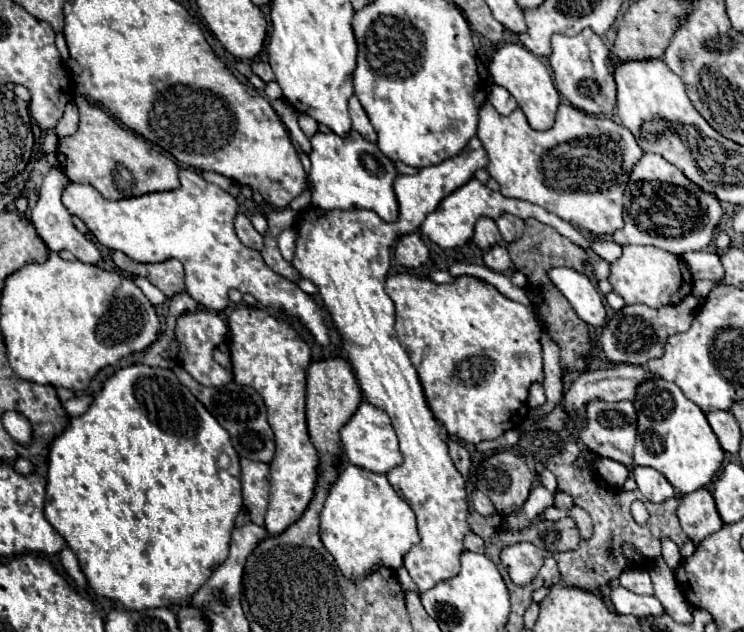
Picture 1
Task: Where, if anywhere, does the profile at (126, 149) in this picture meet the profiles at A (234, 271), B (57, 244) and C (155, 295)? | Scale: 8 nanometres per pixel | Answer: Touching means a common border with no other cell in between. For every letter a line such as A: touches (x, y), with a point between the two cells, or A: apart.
A: touches (131, 196)
B: touches (65, 174)
C: apart

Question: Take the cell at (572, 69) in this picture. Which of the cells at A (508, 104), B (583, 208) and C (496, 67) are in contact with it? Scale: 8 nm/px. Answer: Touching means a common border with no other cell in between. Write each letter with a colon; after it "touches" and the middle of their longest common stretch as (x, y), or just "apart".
A: apart
B: touches (583, 110)
C: touches (553, 81)

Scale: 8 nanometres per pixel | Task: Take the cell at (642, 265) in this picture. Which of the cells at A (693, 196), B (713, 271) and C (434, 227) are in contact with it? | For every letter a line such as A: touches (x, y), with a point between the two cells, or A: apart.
A: touches (655, 247)
B: touches (684, 264)
C: touches (618, 257)

